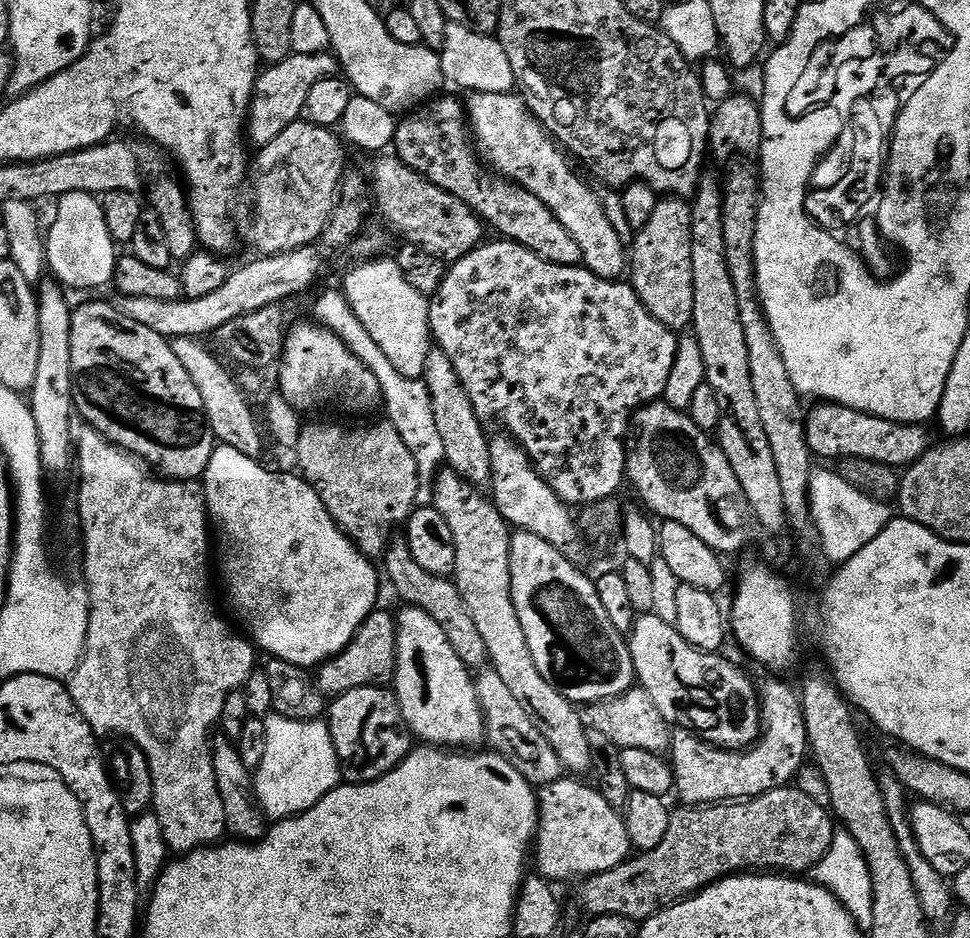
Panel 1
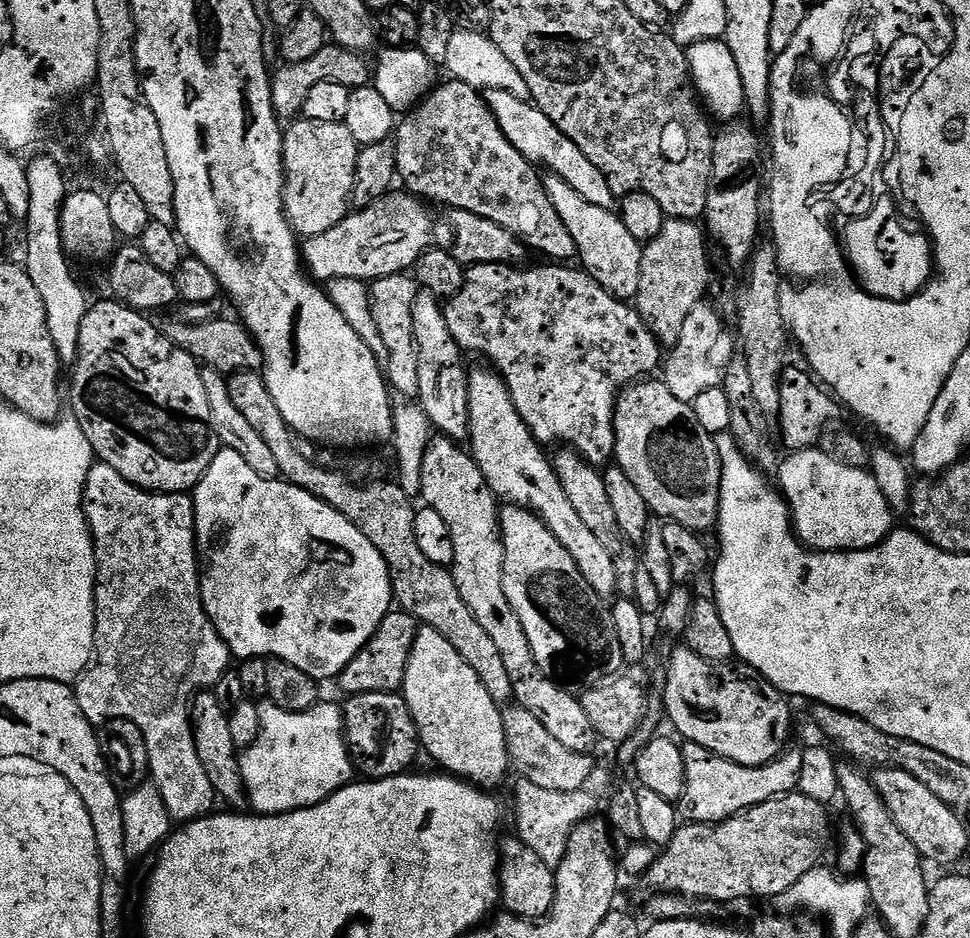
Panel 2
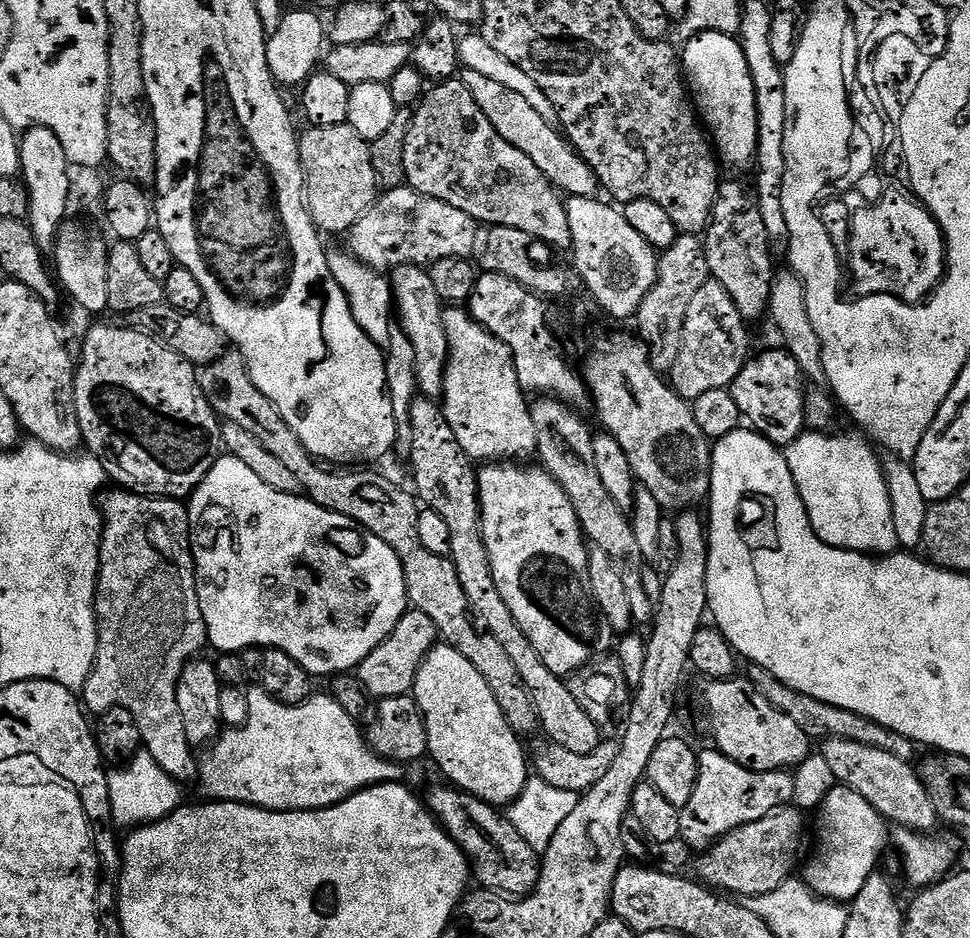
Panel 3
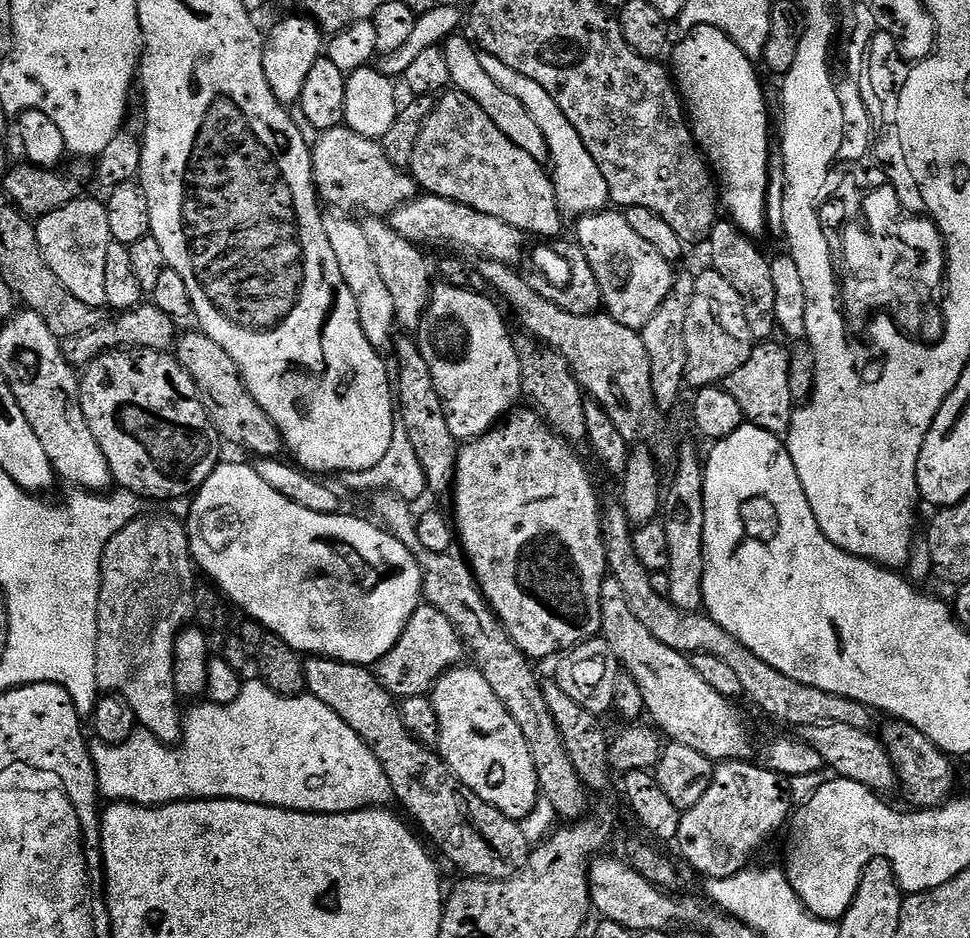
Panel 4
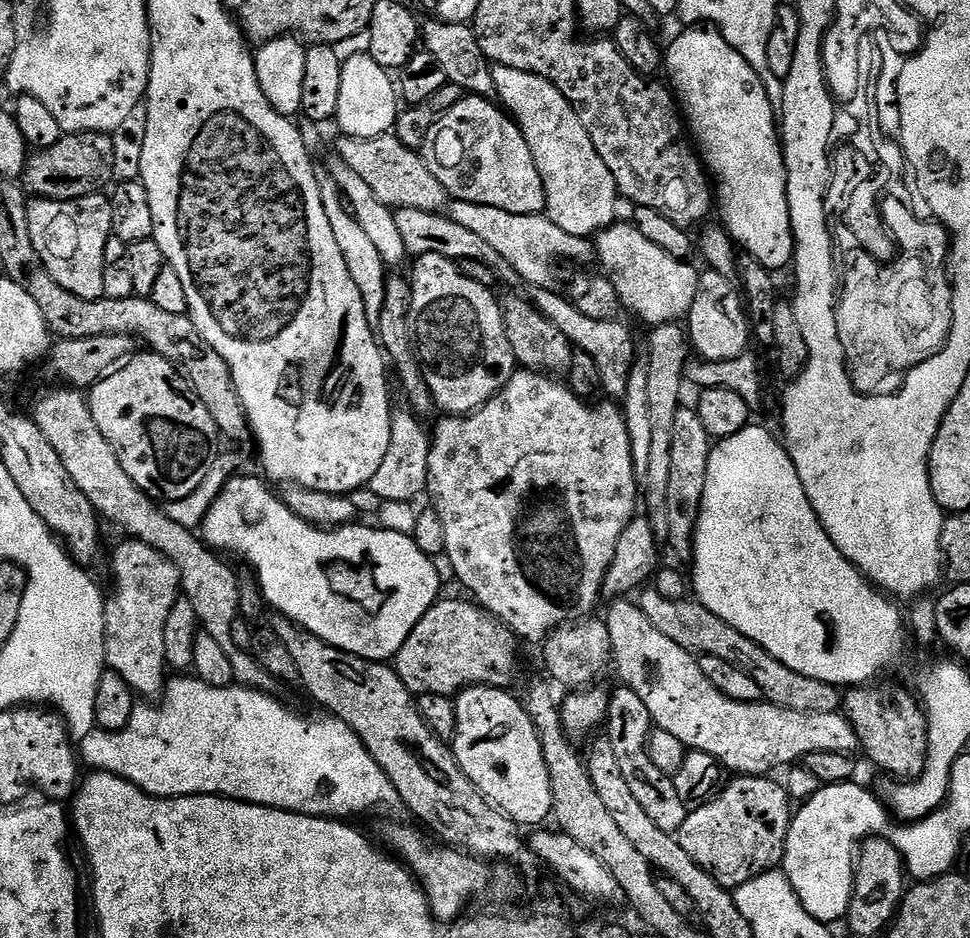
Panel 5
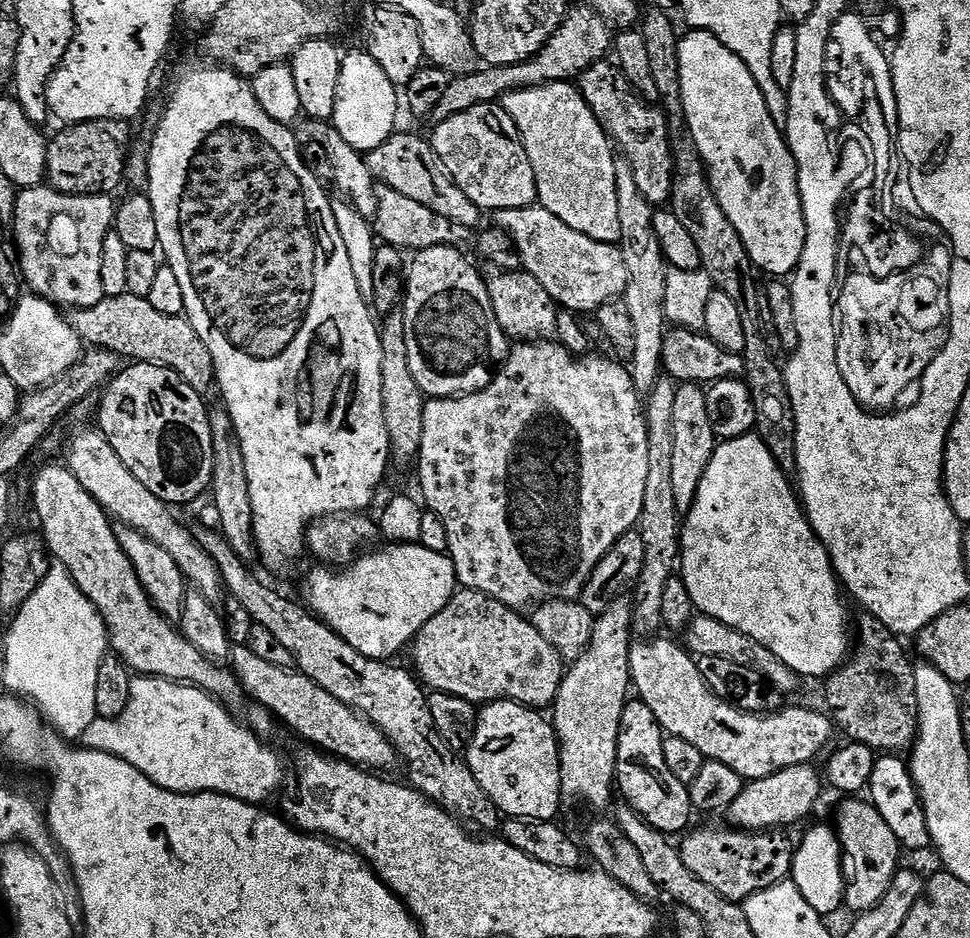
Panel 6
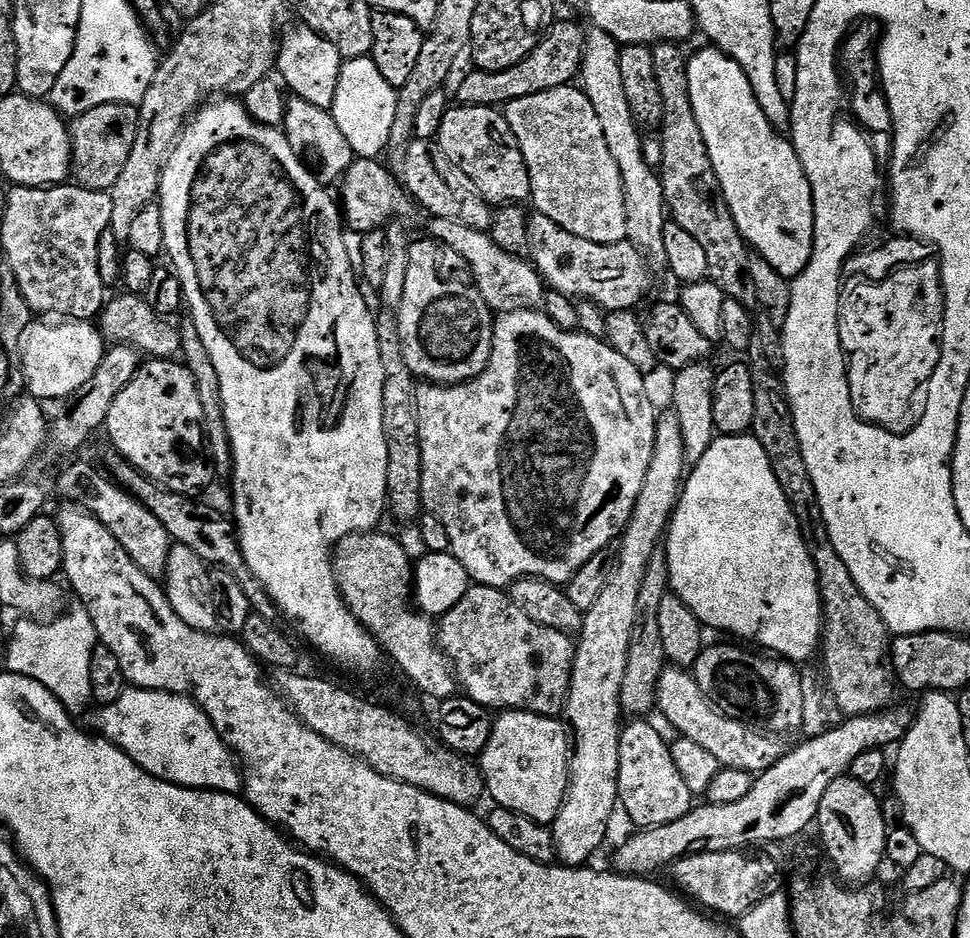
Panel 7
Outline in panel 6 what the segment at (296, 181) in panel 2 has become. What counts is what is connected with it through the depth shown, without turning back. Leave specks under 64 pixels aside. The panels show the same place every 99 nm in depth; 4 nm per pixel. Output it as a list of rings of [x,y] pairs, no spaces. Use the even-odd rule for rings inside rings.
[[[403,130],[397,131],[382,146],[378,146],[373,152],[367,153],[368,169],[372,172],[373,180],[385,184],[390,190],[398,190],[398,194],[406,194],[414,202],[422,202],[422,206],[434,210],[442,218],[450,218],[458,226],[476,230],[481,227],[480,216],[482,209],[452,181],[446,166],[438,158],[431,143],[420,136],[411,136]]]

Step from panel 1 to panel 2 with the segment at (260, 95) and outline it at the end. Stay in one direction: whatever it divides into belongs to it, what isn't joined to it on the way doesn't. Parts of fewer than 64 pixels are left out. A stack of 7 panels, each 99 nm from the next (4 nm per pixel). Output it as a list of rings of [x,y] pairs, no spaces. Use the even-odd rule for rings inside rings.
[[[328,42],[322,50],[318,50],[318,54],[314,54],[314,58],[306,58],[306,62],[297,64],[285,63],[284,68],[278,69],[277,72],[275,69],[272,76],[272,102],[277,117],[284,122],[299,117],[310,90],[314,90],[314,86],[318,86],[318,82],[323,80],[338,82],[338,86],[346,86],[350,90],[369,87],[374,72],[369,61],[367,64],[364,59],[361,53],[352,52],[349,48],[341,48],[335,42]]]

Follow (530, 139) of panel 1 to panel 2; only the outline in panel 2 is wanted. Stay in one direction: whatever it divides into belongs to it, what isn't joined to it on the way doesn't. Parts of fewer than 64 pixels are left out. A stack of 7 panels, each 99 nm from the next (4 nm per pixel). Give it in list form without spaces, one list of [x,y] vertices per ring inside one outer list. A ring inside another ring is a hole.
[[[548,174],[543,177],[543,182],[550,202],[554,202],[554,210],[558,210],[558,218],[566,222],[566,230],[570,230],[570,238],[574,238],[583,271],[610,294],[631,301],[638,291],[638,278],[642,274],[642,245],[630,235],[626,226],[622,226],[616,212],[607,212],[602,210],[602,206],[586,202],[586,198],[582,198],[578,190],[566,186],[562,178]]]

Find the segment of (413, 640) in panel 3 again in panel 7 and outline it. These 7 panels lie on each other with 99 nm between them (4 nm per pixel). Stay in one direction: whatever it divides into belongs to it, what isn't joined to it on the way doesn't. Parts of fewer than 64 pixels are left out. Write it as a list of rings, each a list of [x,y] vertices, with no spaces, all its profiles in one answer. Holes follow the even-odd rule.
[[[485,584],[469,587],[468,593],[438,620],[438,647],[456,673],[459,687],[474,702],[489,710],[533,712],[539,716],[559,717],[568,700],[568,687],[576,657],[573,637],[546,626],[538,626],[512,600],[507,591],[487,588]]]

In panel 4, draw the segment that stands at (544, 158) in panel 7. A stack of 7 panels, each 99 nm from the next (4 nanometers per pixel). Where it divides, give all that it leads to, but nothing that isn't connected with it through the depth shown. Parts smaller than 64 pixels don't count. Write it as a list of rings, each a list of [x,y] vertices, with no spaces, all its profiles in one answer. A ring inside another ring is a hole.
[[[487,54],[481,55],[480,61],[486,74],[490,74],[490,78],[494,78],[494,82],[498,82],[502,90],[514,94],[514,98],[518,98],[518,102],[522,102],[522,106],[530,110],[542,134],[546,134],[550,175],[561,213],[568,218],[579,218],[589,216],[592,212],[605,211],[610,204],[606,178],[602,178],[602,168],[598,166],[598,162],[594,162],[590,150],[586,150],[586,142],[580,137],[578,130],[570,126],[568,113],[560,109],[558,102],[554,102],[554,98],[550,98],[550,94],[546,94],[546,90],[542,90],[542,86],[534,82],[534,78],[526,78],[526,74],[510,70],[510,66]]]

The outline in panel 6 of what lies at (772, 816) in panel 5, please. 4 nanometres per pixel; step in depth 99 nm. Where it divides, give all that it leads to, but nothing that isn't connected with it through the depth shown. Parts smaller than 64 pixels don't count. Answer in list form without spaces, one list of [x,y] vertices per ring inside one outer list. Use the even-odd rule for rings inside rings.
[[[732,826],[723,827],[689,831],[683,837],[685,840],[679,841],[678,844],[682,862],[687,869],[695,877],[702,878],[706,886],[722,894],[722,898],[743,902],[754,894],[791,877],[794,844],[784,837],[783,831],[750,832],[737,830]]]

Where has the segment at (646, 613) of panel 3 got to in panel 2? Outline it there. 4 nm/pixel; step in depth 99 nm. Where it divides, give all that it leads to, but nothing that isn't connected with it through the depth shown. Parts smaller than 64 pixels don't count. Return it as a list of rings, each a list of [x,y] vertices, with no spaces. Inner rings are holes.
[[[560,450],[557,456],[551,457],[552,467],[556,469],[558,478],[562,482],[562,490],[566,490],[566,498],[574,505],[574,511],[581,516],[582,522],[606,546],[610,553],[610,558],[614,558],[614,574],[618,574],[617,593],[624,598],[632,598],[635,594],[635,579],[638,568],[642,564],[642,556],[637,545],[631,544],[622,534],[622,529],[618,527],[618,521],[610,506],[610,498],[606,495],[606,482],[601,469],[597,465],[589,464],[583,456],[579,456],[571,450]]]

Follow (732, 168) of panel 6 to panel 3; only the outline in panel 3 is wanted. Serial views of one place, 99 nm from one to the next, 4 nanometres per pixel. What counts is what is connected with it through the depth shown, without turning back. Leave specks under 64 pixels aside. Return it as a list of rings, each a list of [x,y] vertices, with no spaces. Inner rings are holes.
[[[697,32],[687,37],[688,44],[682,48],[682,71],[686,87],[694,97],[694,107],[710,137],[715,155],[732,168],[744,168],[756,159],[758,146],[757,110],[754,102],[754,84],[750,78],[750,68],[746,66],[746,56],[736,36],[727,36],[725,32]]]

